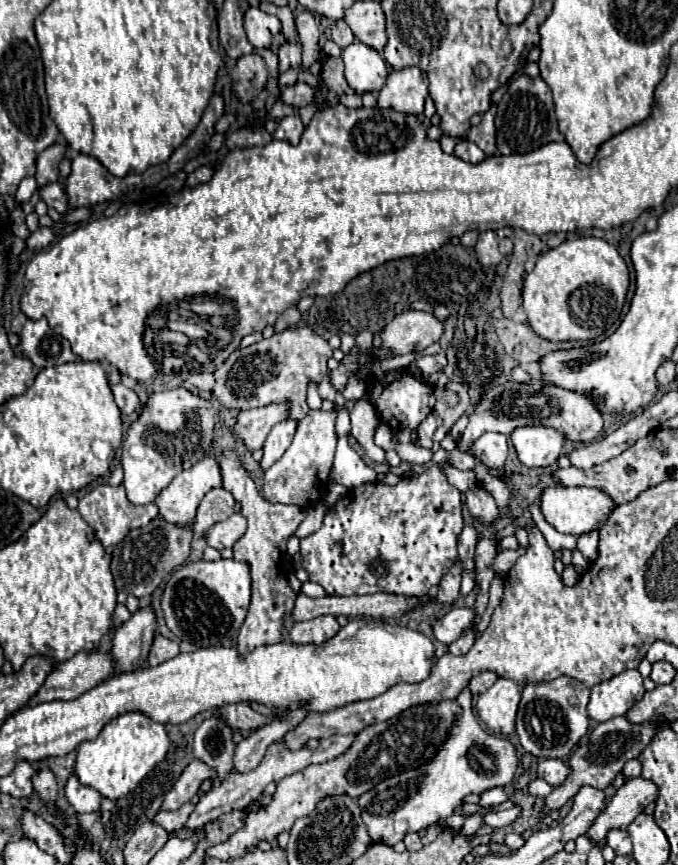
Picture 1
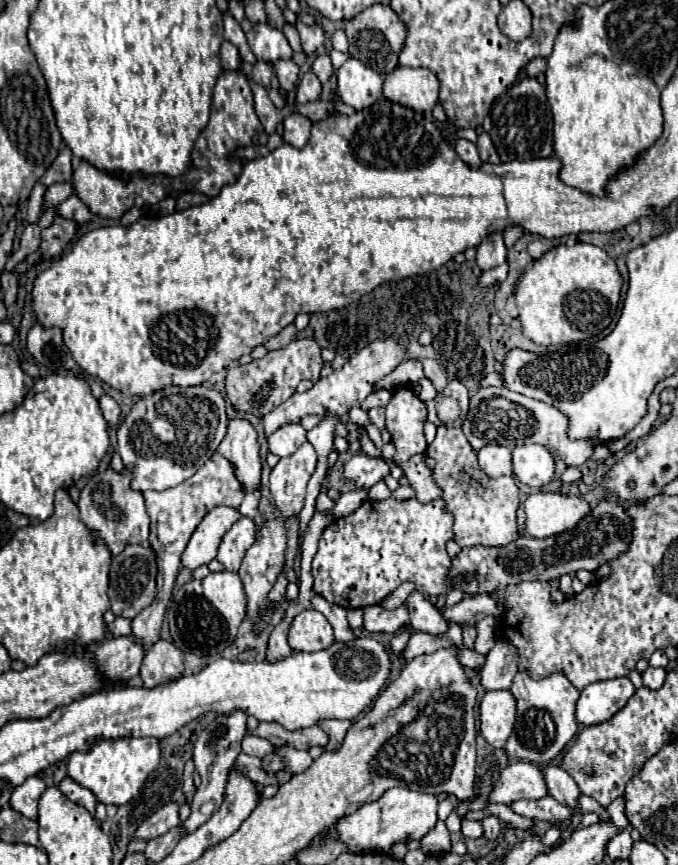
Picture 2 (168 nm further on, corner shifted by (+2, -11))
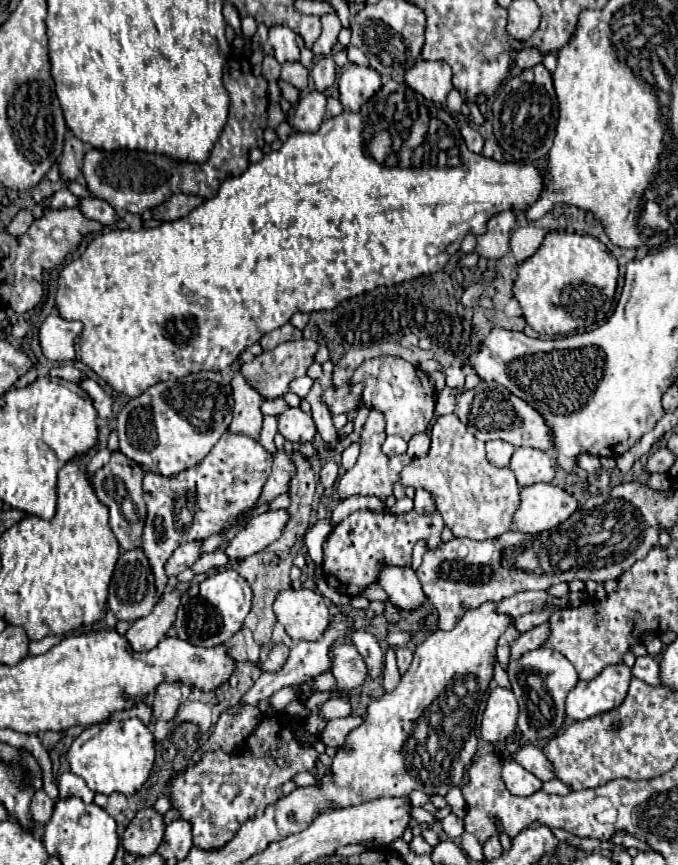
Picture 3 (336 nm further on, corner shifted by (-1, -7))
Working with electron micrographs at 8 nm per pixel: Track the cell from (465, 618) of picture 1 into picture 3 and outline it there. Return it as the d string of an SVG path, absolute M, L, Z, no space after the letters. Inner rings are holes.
M384 565L384 569L380 569L380 581L382 589L388 593L390 601L396 607L402 609L416 609L418 605L424 603L426 595L420 587L420 581L414 573L412 567L396 567L396 565Z

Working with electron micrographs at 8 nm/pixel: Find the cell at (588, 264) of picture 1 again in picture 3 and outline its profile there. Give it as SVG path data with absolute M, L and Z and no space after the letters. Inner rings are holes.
M552 231L544 237L538 251L518 265L518 277L514 281L514 297L518 299L526 323L546 335L568 335L574 331L588 331L606 321L612 307L618 281L618 261L596 237L578 233Z

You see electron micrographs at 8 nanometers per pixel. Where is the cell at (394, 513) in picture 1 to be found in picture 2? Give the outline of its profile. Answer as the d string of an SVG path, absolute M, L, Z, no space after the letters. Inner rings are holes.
M393 497L385 501L363 501L357 511L345 517L337 517L321 535L319 551L313 557L311 575L313 589L317 595L327 599L329 603L337 603L345 609L361 609L373 603L381 603L387 599L399 585L411 581L415 583L415 591L429 597L439 597L447 593L445 577L449 575L451 557L447 555L447 541L453 539L453 515L445 513L445 501L435 499L429 503L421 503L419 499L397 501Z

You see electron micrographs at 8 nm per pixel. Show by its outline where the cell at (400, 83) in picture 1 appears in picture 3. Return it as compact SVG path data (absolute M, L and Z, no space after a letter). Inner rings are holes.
M418 61L406 73L406 85L434 101L436 105L446 101L446 95L452 91L452 69L444 61Z

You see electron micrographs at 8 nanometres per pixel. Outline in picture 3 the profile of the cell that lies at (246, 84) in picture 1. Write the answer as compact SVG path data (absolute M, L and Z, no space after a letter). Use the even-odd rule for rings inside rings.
M264 55L262 75L264 75L268 81L276 81L276 79L280 77L280 63L278 63L272 55Z

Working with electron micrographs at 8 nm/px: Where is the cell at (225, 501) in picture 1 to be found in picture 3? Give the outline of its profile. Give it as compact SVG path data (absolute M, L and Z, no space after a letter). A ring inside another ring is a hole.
M198 541L180 545L180 547L172 553L172 557L166 561L166 565L164 565L166 575L168 575L168 577L178 575L178 573L184 571L186 567L192 567L198 557L200 557L200 543L198 543Z

